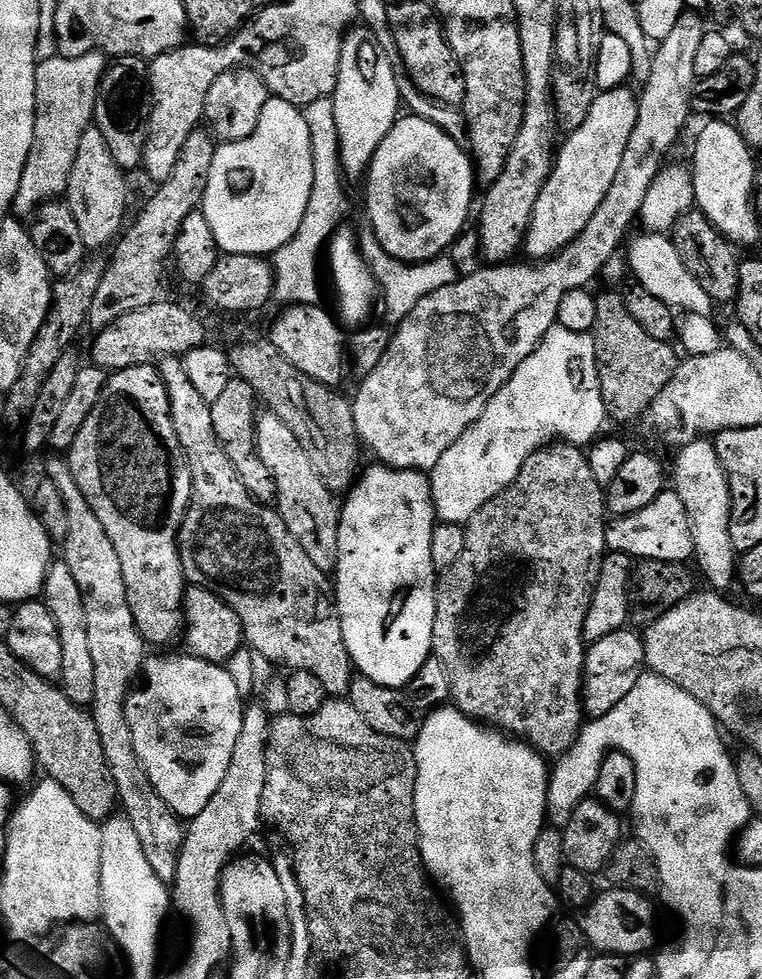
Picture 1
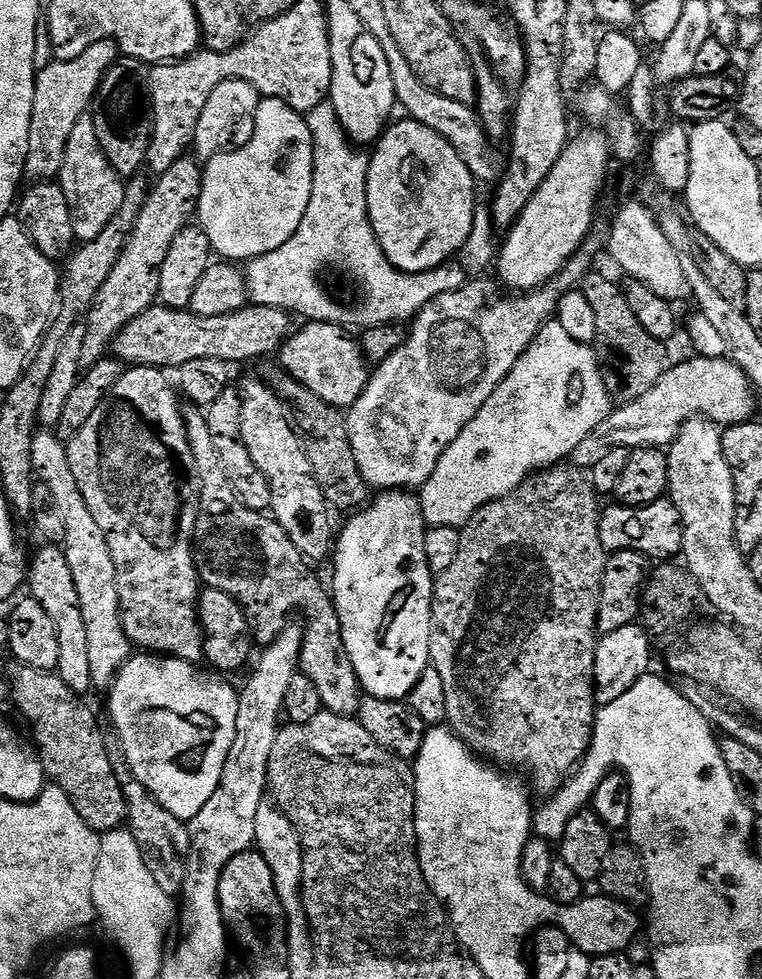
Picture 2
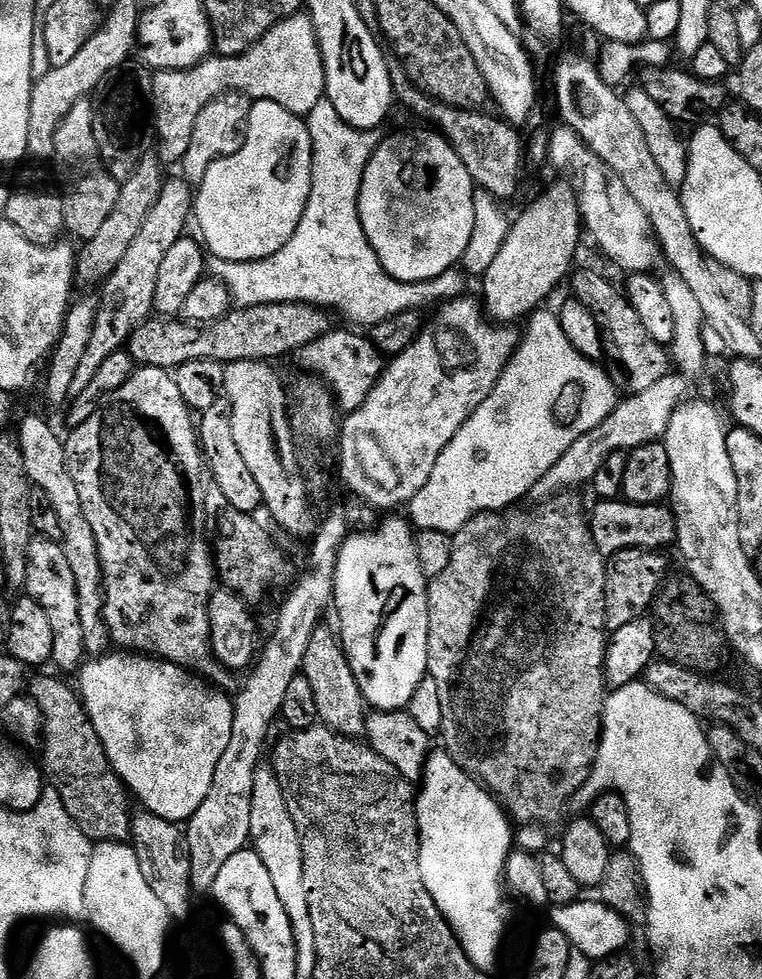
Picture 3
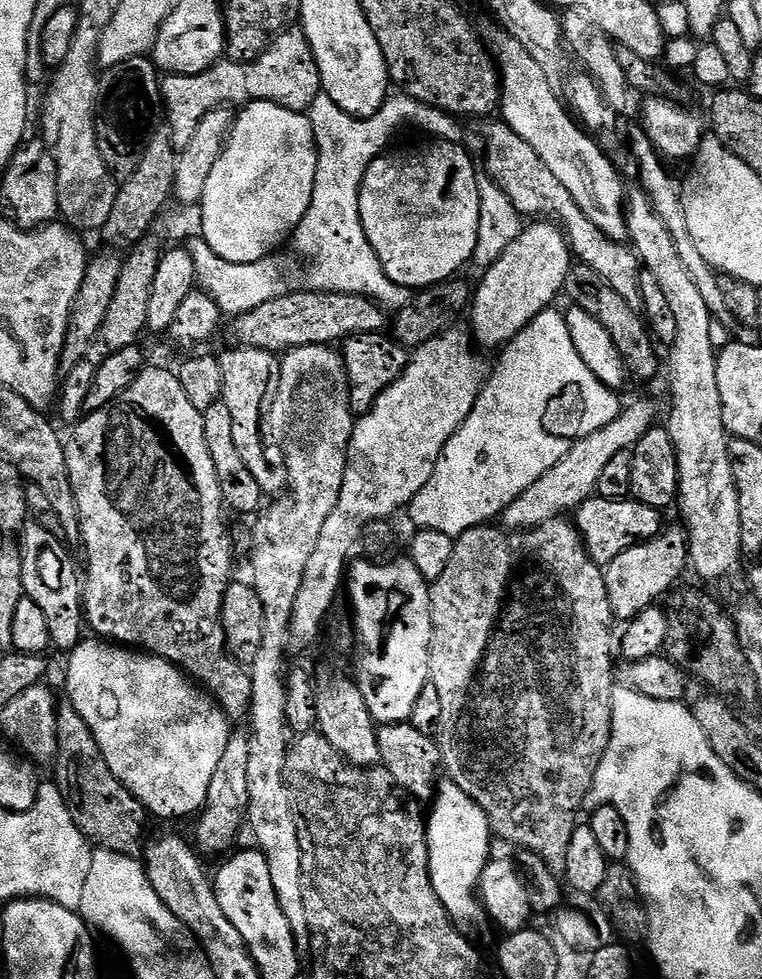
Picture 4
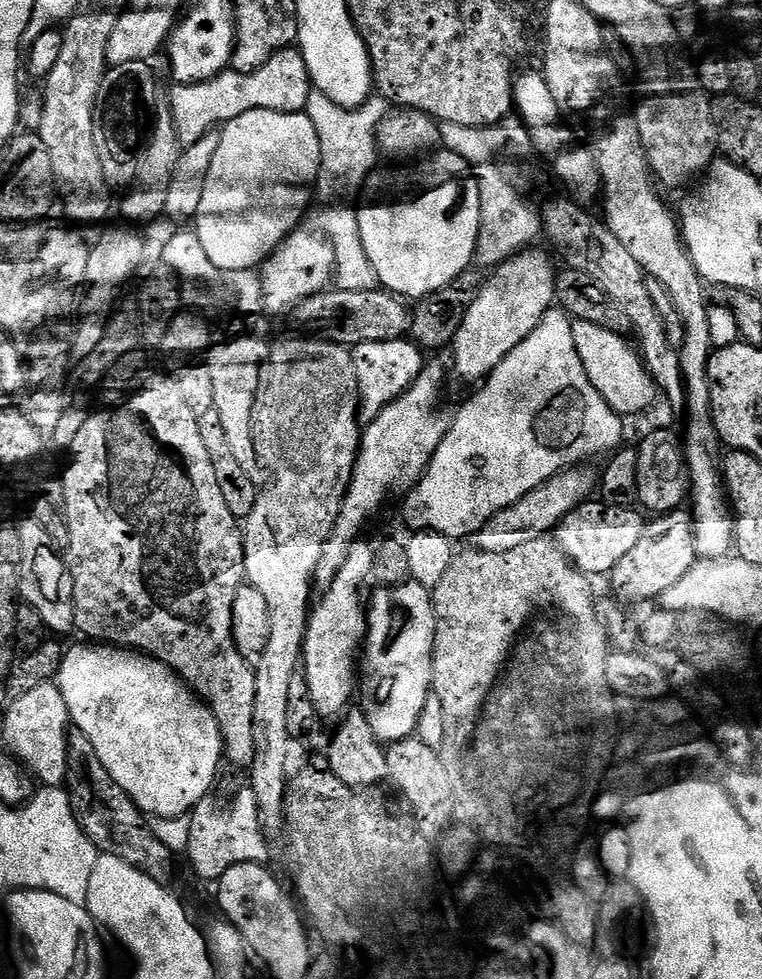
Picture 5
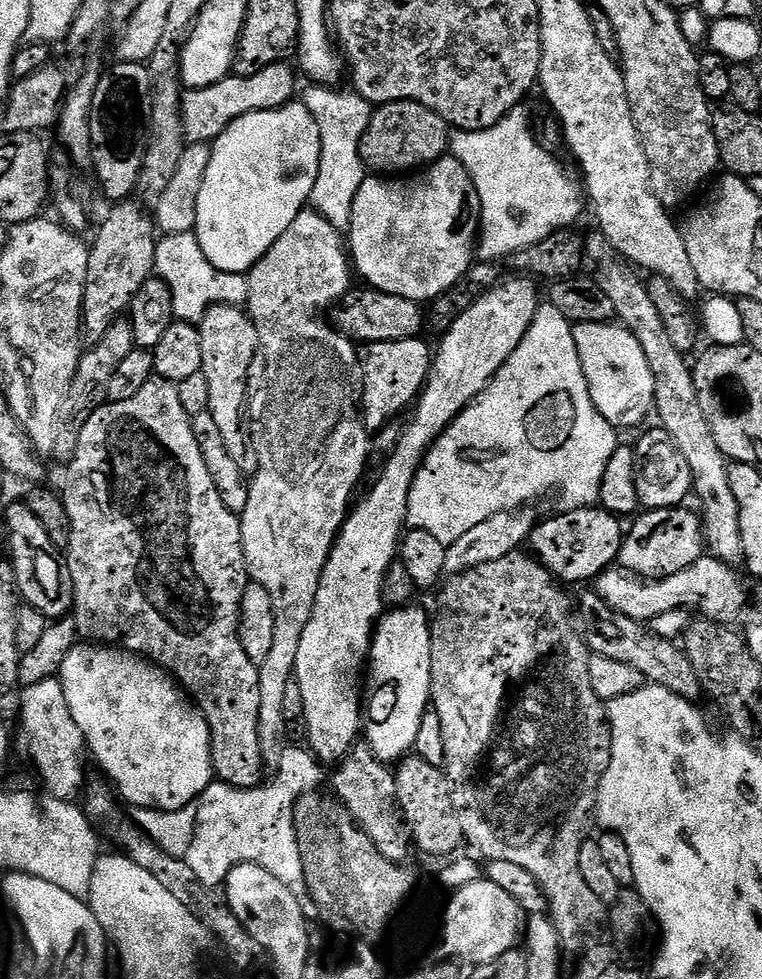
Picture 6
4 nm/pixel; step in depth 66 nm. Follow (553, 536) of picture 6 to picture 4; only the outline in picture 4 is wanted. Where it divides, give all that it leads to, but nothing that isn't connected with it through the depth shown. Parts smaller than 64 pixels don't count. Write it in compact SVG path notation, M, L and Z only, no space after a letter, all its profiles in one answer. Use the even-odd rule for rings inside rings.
M593 496L592 499L580 505L574 513L574 523L580 536L584 540L590 558L595 564L605 565L614 562L622 550L630 546L642 543L643 540L653 540L660 535L662 523L661 513L657 509L640 504L634 499L627 500L603 500L601 496Z

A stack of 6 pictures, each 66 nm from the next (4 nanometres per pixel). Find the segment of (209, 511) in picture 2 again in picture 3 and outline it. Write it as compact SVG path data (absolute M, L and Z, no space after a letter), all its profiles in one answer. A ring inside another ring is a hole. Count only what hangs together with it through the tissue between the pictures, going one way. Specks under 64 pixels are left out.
M221 507L214 532L214 559L219 583L238 593L243 600L255 602L275 588L287 589L293 583L292 564L288 556L272 541L272 536L256 521L255 515ZM327 626L317 628L310 642L310 650L306 650L306 658L302 675L314 686L314 699L318 702L318 720L323 727L331 728L341 736L360 738L365 735L368 721L369 705L364 703L364 695L358 686L358 678L354 678L354 670L344 652L343 643L335 631Z

